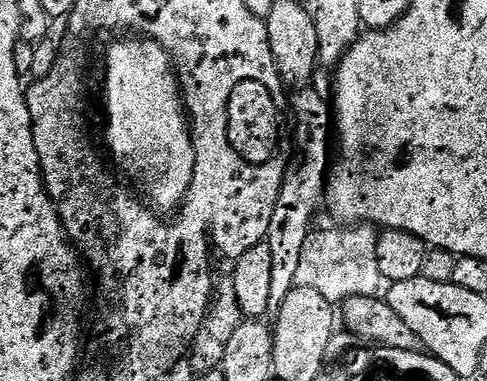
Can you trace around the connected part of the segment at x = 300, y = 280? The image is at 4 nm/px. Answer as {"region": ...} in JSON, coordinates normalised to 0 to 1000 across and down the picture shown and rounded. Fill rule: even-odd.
{"region":[[[766,588],[684,598],[632,612],[616,656],[602,751],[645,759],[676,795],[702,795],[727,777],[770,782],[789,748],[770,659],[778,604]]]}

